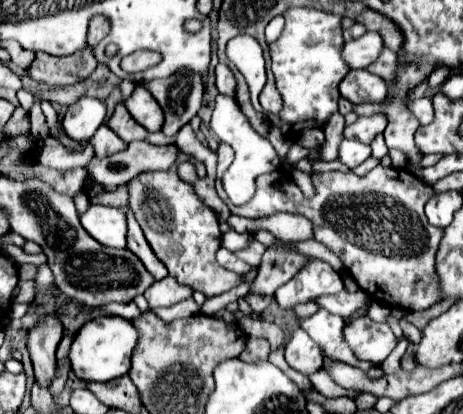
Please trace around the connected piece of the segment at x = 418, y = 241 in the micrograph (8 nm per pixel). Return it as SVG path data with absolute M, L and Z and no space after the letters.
M228 144L218 146L218 178L216 178L216 194L226 202L232 214L246 216L246 218L264 218L274 212L294 212L304 214L314 224L316 240L326 244L344 264L346 272L358 282L358 286L376 302L388 304L390 308L402 308L402 310L426 310L440 298L438 290L438 278L434 274L434 256L438 250L438 244L442 240L442 228L436 228L428 224L424 214L424 204L434 196L434 188L418 180L412 172L376 166L366 176L356 176L354 172L322 172L312 174L312 184L316 188L314 198L304 198L300 188L286 176L282 170L274 170L270 174L256 178L256 196L248 200L248 204L235 206L230 202L226 192L222 192L220 176L226 172L226 168L234 160L234 152Z

